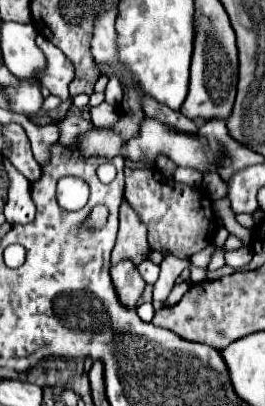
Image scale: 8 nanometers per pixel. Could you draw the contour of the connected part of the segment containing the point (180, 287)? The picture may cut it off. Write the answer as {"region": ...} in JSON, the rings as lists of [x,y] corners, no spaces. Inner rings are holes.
{"region":[[[185,281],[177,283],[177,285],[173,287],[173,291],[169,293],[169,297],[167,297],[165,305],[173,305],[173,303],[177,303],[177,301],[179,301],[187,291],[189,291],[189,287],[191,287],[191,283],[185,283]]]}

